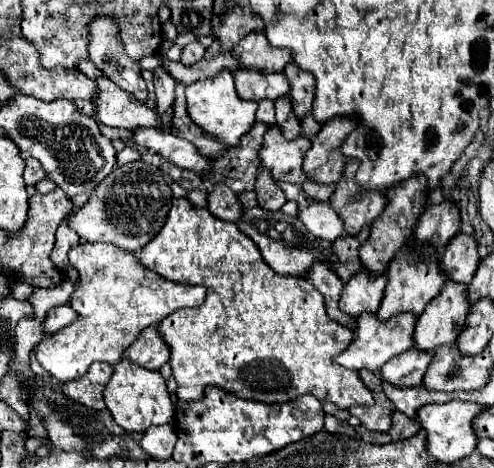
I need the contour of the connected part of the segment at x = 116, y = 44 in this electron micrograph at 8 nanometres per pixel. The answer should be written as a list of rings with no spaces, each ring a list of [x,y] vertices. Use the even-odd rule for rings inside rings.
[[[96,16],[90,24],[88,24],[88,54],[90,54],[90,62],[94,62],[94,66],[108,78],[112,80],[116,86],[120,86],[124,92],[136,96],[138,100],[146,102],[148,100],[148,90],[146,90],[146,82],[140,74],[140,66],[138,62],[134,62],[130,56],[126,56],[124,52],[124,44],[120,42],[120,26],[116,26],[116,20],[108,18],[108,16]]]

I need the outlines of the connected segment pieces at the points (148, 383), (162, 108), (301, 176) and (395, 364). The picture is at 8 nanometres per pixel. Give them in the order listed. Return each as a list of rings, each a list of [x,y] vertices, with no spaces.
[[[130,360],[120,362],[104,390],[106,408],[112,412],[118,426],[126,432],[146,432],[150,426],[168,424],[174,416],[174,404],[166,390],[166,380],[156,370],[146,370]]]
[[[164,66],[154,68],[152,74],[154,74],[154,94],[156,94],[156,102],[158,102],[156,112],[164,114],[174,100],[176,82],[172,82],[172,76],[168,74],[168,70],[164,70]]]
[[[272,126],[264,136],[264,146],[260,150],[262,170],[270,170],[278,182],[304,184],[310,180],[302,170],[304,154],[310,150],[310,138],[302,134],[294,140],[286,140],[278,126]]]
[[[410,348],[396,358],[390,358],[380,374],[382,380],[392,382],[394,386],[420,386],[424,378],[424,370],[428,370],[428,362],[432,362],[432,352]]]

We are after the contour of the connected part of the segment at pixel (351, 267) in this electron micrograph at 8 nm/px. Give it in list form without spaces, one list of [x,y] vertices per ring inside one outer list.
[[[340,236],[334,242],[334,252],[338,256],[338,262],[332,264],[332,270],[342,282],[348,282],[348,278],[360,270],[360,258],[358,258],[360,244],[362,242],[358,236]]]

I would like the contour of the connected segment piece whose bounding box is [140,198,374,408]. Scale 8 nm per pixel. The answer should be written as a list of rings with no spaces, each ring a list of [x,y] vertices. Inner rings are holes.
[[[174,198],[164,228],[142,248],[140,260],[146,268],[166,280],[180,284],[202,284],[208,288],[202,306],[177,310],[158,326],[164,340],[172,348],[170,366],[178,382],[176,394],[180,400],[198,400],[206,386],[218,386],[240,398],[266,404],[290,402],[304,394],[312,394],[320,402],[334,402],[338,408],[374,402],[372,390],[364,386],[358,372],[332,362],[336,354],[348,348],[354,332],[348,326],[328,318],[324,296],[312,284],[302,278],[276,274],[264,262],[258,246],[244,232],[240,232],[236,224],[216,218],[206,208],[194,208],[188,198]]]

